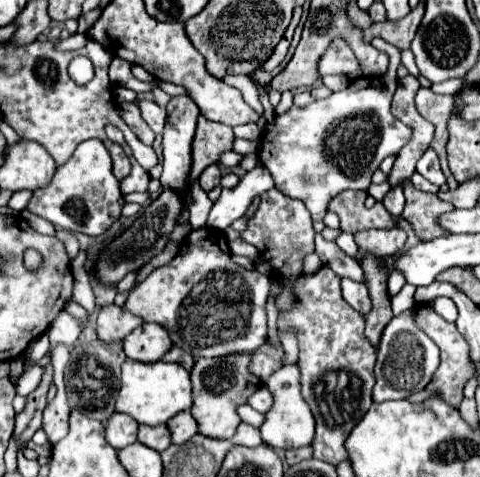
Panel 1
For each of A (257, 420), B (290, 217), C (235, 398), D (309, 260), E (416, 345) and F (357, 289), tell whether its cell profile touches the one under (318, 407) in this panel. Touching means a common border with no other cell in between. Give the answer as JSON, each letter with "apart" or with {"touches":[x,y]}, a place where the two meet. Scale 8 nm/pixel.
{"A":"apart","B":{"touches":[293,295]},"C":"apart","D":{"touches":[314,271]},"E":{"touches":[374,376]},"F":{"touches":[348,302]}}

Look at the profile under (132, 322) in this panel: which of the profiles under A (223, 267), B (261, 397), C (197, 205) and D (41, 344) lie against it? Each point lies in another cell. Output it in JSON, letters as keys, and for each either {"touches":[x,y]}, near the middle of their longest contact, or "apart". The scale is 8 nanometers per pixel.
{"A":{"touches":[133,314]},"B":"apart","C":"apart","D":"apart"}

